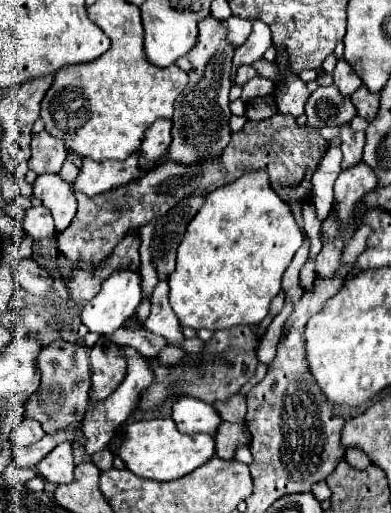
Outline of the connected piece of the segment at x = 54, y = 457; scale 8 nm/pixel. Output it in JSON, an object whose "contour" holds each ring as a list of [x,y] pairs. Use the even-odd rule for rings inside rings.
{"contour":[[[70,442],[56,446],[44,460],[38,462],[38,474],[54,484],[68,484],[74,478],[74,460]]]}

